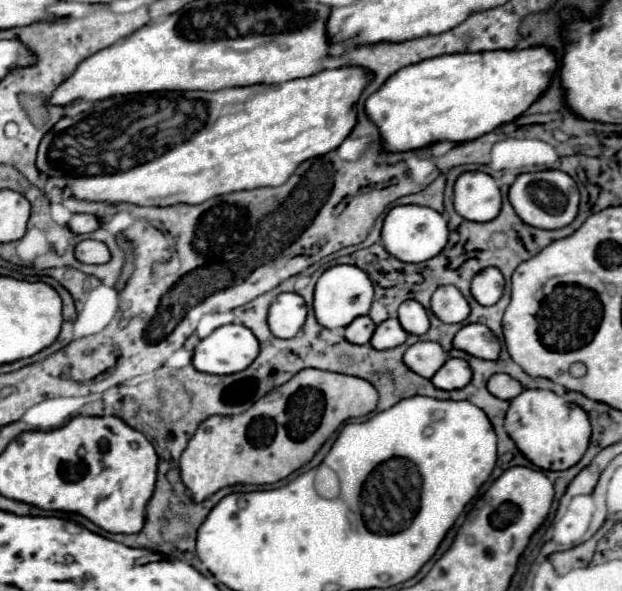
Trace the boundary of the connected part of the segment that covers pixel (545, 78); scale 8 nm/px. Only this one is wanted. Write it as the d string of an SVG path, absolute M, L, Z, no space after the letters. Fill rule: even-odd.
M545 45L439 55L397 71L367 99L365 111L379 127L385 151L421 149L435 141L465 143L523 115L547 91L557 67L557 55Z

